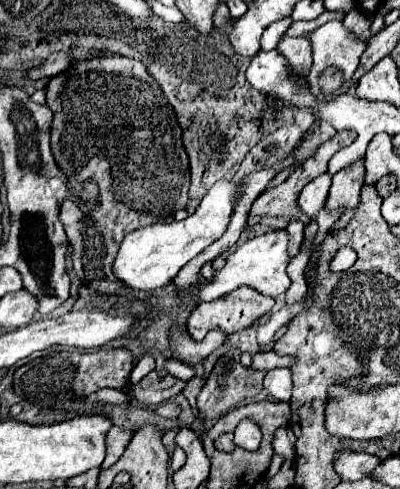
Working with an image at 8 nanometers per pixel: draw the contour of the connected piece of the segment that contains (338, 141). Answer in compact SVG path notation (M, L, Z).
M344 130L344 132L336 132L336 136L334 138L330 138L330 140L326 140L318 150L316 150L316 154L312 156L312 158L308 158L302 166L298 166L294 172L290 172L288 174L288 178L282 182L282 184L278 184L276 188L270 188L270 190L266 190L264 194L260 194L256 200L254 200L254 204L252 204L252 208L250 208L250 212L248 212L248 228L250 226L254 226L254 224L258 224L260 222L260 218L262 216L286 216L288 220L292 220L292 218L300 218L304 224L308 222L308 218L306 218L306 214L304 212L300 212L300 208L298 208L298 194L300 194L300 190L312 180L312 178L316 178L318 174L322 174L322 172L326 172L326 166L328 166L328 160L332 158L332 154L334 152L338 152L340 148L344 148L344 146L348 146L348 144L352 144L354 142L354 138L356 138L356 134L352 132L352 130Z

